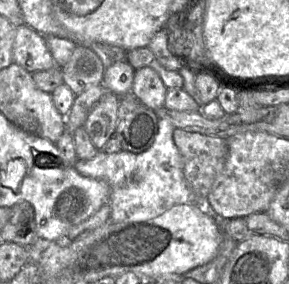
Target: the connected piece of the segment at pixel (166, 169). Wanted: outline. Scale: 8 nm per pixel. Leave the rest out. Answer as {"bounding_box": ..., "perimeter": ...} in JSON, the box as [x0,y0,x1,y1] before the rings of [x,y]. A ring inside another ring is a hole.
{"bounding_box":[26,119,191,263],"perimeter":[[[158,119],[158,132],[151,147],[142,153],[120,151],[107,154],[98,151],[88,160],[78,159],[74,168],[83,176],[99,179],[110,187],[109,203],[104,204],[94,215],[82,223],[73,226],[66,237],[57,241],[37,238],[26,246],[28,263],[39,262],[42,254],[51,245],[71,243],[82,233],[98,228],[108,221],[120,223],[123,221],[145,221],[153,219],[175,205],[191,203],[191,192],[184,176],[184,163],[181,153],[173,140],[175,126],[168,120]]]}

